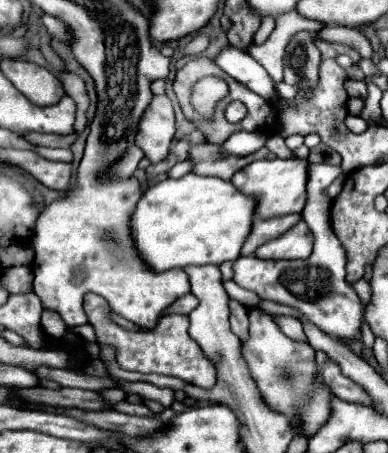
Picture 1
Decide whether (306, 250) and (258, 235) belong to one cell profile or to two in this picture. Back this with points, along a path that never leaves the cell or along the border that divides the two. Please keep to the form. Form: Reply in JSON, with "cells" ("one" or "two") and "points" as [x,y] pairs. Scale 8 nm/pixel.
{"cells":"two","points":[[255,255],[255,251],[262,244],[275,240],[302,219]]}

